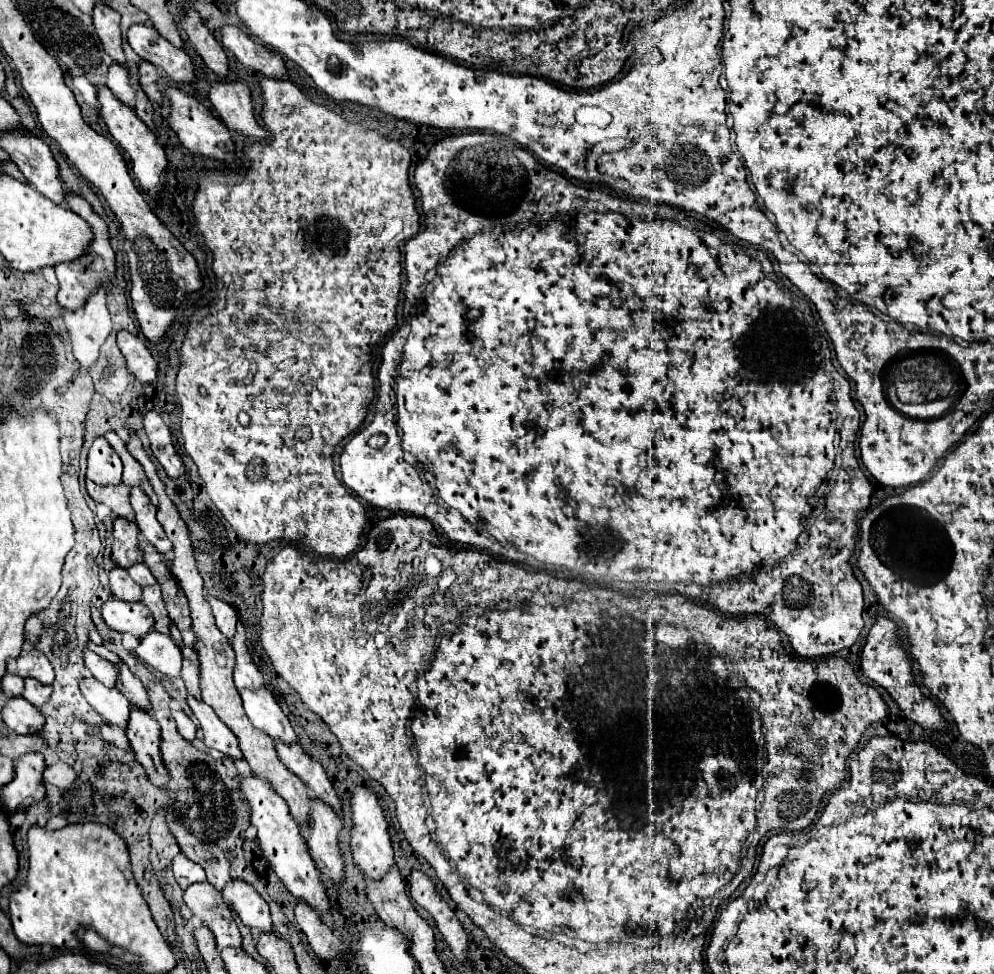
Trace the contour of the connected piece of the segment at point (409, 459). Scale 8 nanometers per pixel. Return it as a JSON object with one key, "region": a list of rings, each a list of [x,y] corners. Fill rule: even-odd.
{"region":[[[464,133],[464,135],[452,135],[452,137],[446,137],[446,139],[442,139],[442,141],[438,141],[438,143],[436,143],[436,145],[434,145],[434,147],[432,147],[432,149],[430,149],[430,151],[428,151],[428,157],[426,157],[426,159],[424,159],[424,161],[422,161],[422,163],[420,163],[420,165],[418,165],[418,167],[416,167],[416,171],[414,171],[414,185],[416,185],[416,189],[418,189],[418,191],[420,191],[420,199],[422,199],[422,209],[424,209],[424,215],[426,215],[426,229],[424,229],[424,231],[422,231],[422,233],[418,233],[418,235],[416,235],[416,237],[414,237],[414,239],[410,239],[410,241],[408,241],[408,243],[406,243],[406,245],[404,245],[404,267],[406,267],[406,275],[407,275],[407,283],[408,283],[408,287],[406,287],[406,301],[404,301],[404,311],[416,311],[416,307],[420,307],[420,309],[418,309],[418,317],[422,317],[422,315],[424,315],[424,317],[426,317],[426,315],[428,315],[428,317],[430,317],[430,321],[416,321],[416,319],[414,319],[414,317],[416,317],[416,315],[412,315],[412,319],[410,319],[410,325],[408,325],[408,321],[404,321],[404,325],[402,325],[402,327],[400,327],[400,329],[398,329],[398,331],[396,331],[396,333],[394,333],[394,335],[392,335],[392,337],[390,337],[390,339],[388,339],[388,343],[392,343],[392,347],[390,347],[390,349],[388,349],[388,347],[386,347],[386,345],[384,345],[384,351],[382,351],[382,363],[380,363],[380,369],[378,369],[378,401],[376,401],[376,413],[374,413],[374,419],[372,419],[372,423],[370,423],[370,425],[367,425],[367,426],[366,426],[366,427],[364,427],[364,429],[362,429],[362,431],[360,431],[360,433],[358,433],[358,435],[352,435],[352,437],[350,437],[350,441],[348,441],[348,443],[346,443],[346,445],[344,445],[344,451],[342,451],[342,455],[340,455],[340,473],[342,473],[342,483],[344,483],[344,485],[346,485],[346,487],[348,487],[348,489],[350,489],[350,491],[354,491],[354,493],[356,493],[356,495],[358,495],[358,497],[362,497],[362,499],[364,499],[364,501],[368,501],[368,503],[372,503],[372,505],[376,505],[376,507],[382,507],[382,509],[388,509],[388,511],[392,511],[392,513],[410,513],[410,515],[420,515],[420,517],[426,517],[426,519],[428,519],[428,521],[432,521],[432,523],[434,523],[434,525],[438,525],[438,527],[440,527],[440,529],[442,529],[442,531],[444,531],[444,533],[446,533],[446,535],[448,535],[448,537],[450,537],[450,539],[452,539],[452,541],[458,541],[458,543],[466,543],[466,545],[472,545],[472,547],[480,547],[480,549],[486,549],[486,551],[492,551],[492,553],[496,553],[496,555],[500,555],[500,557],[506,557],[506,559],[510,559],[510,561],[514,561],[514,563],[524,563],[524,565],[528,565],[528,563],[532,563],[532,559],[528,559],[528,555],[532,555],[532,557],[534,557],[534,559],[538,559],[538,561],[542,561],[542,563],[548,563],[548,565],[556,565],[556,567],[564,567],[564,569],[556,569],[556,571],[548,571],[548,573],[560,573],[560,571],[562,571],[562,573],[566,573],[566,575],[572,575],[572,573],[576,573],[576,575],[582,575],[582,573],[588,573],[588,571],[592,571],[592,575],[598,575],[598,577],[614,577],[614,579],[620,579],[620,581],[628,581],[628,583],[640,583],[640,581],[652,581],[652,583],[656,583],[656,589],[660,589],[660,591],[670,591],[670,593],[680,593],[680,595],[686,595],[686,597],[690,597],[690,599],[694,599],[694,601],[700,601],[700,603],[708,603],[708,605],[712,605],[712,607],[714,607],[714,609],[716,609],[716,611],[720,611],[720,613],[722,613],[722,615],[726,615],[726,613],[728,613],[728,615],[754,615],[754,613],[758,613],[758,615],[764,615],[764,617],[766,617],[766,619],[768,619],[768,621],[772,621],[772,623],[774,623],[774,625],[776,625],[776,627],[778,627],[778,629],[780,629],[780,631],[782,631],[782,633],[784,633],[784,635],[786,635],[786,637],[788,637],[788,643],[790,643],[790,649],[792,649],[792,651],[794,651],[794,653],[796,653],[796,655],[798,655],[798,657],[802,657],[802,659],[816,659],[816,657],[824,657],[824,655],[832,655],[832,653],[836,653],[836,651],[840,651],[840,649],[846,649],[846,647],[850,647],[850,645],[852,645],[852,643],[854,643],[854,641],[856,641],[856,639],[858,639],[858,635],[860,635],[860,631],[862,631],[862,627],[864,627],[864,619],[862,619],[862,611],[864,611],[864,599],[862,599],[862,587],[860,587],[860,583],[858,583],[858,581],[856,581],[856,577],[854,577],[854,573],[852,573],[852,567],[850,567],[850,563],[848,563],[848,559],[850,559],[850,555],[852,555],[852,551],[854,551],[854,543],[856,543],[856,533],[852,533],[852,531],[859,531],[859,526],[858,526],[858,515],[860,515],[860,513],[862,513],[862,511],[866,511],[866,509],[868,509],[868,507],[869,507],[869,506],[870,506],[870,495],[872,495],[872,485],[870,485],[870,481],[868,481],[868,479],[866,479],[866,477],[864,477],[864,482],[862,482],[862,483],[859,483],[859,484],[855,484],[855,482],[853,482],[853,483],[849,483],[849,482],[841,482],[841,483],[837,483],[837,482],[835,482],[835,483],[834,483],[834,484],[833,484],[833,485],[832,485],[832,491],[828,491],[828,495],[826,495],[826,503],[824,503],[824,507],[818,507],[818,509],[816,509],[816,515],[810,515],[810,513],[812,513],[812,509],[814,509],[814,507],[816,507],[816,505],[818,505],[818,503],[822,503],[822,501],[824,501],[824,493],[826,493],[826,489],[828,489],[828,485],[830,485],[830,483],[832,483],[832,481],[836,481],[836,475],[844,475],[844,477],[842,477],[842,479],[844,479],[844,481],[854,481],[854,479],[850,479],[850,477],[848,477],[848,475],[846,475],[846,473],[844,473],[844,467],[854,467],[854,469],[856,469],[856,471],[858,471],[858,469],[860,469],[860,467],[856,467],[856,465],[858,465],[858,459],[856,459],[856,455],[854,455],[854,441],[856,441],[856,433],[858,433],[858,427],[860,427],[860,417],[858,417],[858,411],[856,411],[856,407],[854,407],[854,401],[852,401],[852,397],[850,397],[850,383],[848,383],[848,379],[846,379],[846,377],[842,377],[842,375],[840,375],[840,373],[838,373],[838,371],[836,371],[836,369],[834,369],[834,365],[832,365],[832,359],[830,359],[830,357],[832,357],[832,355],[830,355],[830,349],[828,349],[828,341],[826,341],[826,337],[824,337],[824,335],[822,335],[822,333],[820,333],[820,331],[818,331],[818,323],[816,323],[816,319],[814,319],[814,313],[812,313],[812,309],[810,309],[810,305],[808,305],[808,301],[806,301],[806,299],[796,299],[796,295],[794,295],[794,293],[792,293],[792,291],[790,291],[790,287],[788,287],[788,289],[786,289],[786,287],[782,287],[782,285],[786,285],[786,281],[784,281],[784,279],[782,279],[782,277],[776,277],[776,273],[774,273],[774,265],[772,265],[772,269],[770,269],[770,263],[772,263],[772,261],[770,261],[770,259],[768,259],[768,255],[766,255],[766,253],[764,253],[764,251],[760,251],[760,249],[752,249],[752,247],[746,247],[746,249],[736,249],[736,247],[734,247],[734,245],[724,245],[724,239],[722,239],[722,237],[720,237],[720,239],[716,239],[716,237],[714,237],[714,235],[712,235],[712,231],[696,231],[696,227],[684,227],[684,223],[676,223],[676,219],[628,219],[628,217],[654,217],[654,205],[650,205],[650,203],[642,203],[642,201],[630,201],[630,199],[620,199],[620,197],[612,197],[612,195],[608,195],[608,193],[606,193],[606,191],[602,191],[602,189],[586,189],[586,187],[578,187],[578,185],[574,185],[574,183],[572,183],[572,181],[568,181],[568,179],[566,179],[566,177],[564,177],[564,175],[560,175],[560,173],[556,173],[556,171],[550,171],[550,169],[546,169],[546,167],[542,167],[542,165],[538,165],[538,161],[536,161],[536,159],[534,159],[534,157],[532,157],[532,155],[530,155],[530,153],[528,153],[528,151],[526,151],[526,149],[522,149],[522,147],[520,147],[520,145],[516,145],[516,143],[514,143],[514,141],[512,141],[512,139],[508,139],[508,137],[504,137],[504,135],[498,135],[498,133]],[[538,189],[541,189],[541,190],[543,190],[543,191],[544,191],[544,193],[545,193],[545,196],[544,196],[544,197],[542,197],[542,198],[541,198],[541,199],[540,199],[540,200],[539,200],[539,201],[538,201],[538,202],[534,202],[534,201],[536,201],[536,191],[538,191]],[[576,209],[582,209],[582,211],[598,211],[598,213],[574,213],[574,212],[573,212],[573,213],[570,213],[570,211],[576,211]],[[726,249],[730,249],[730,251],[732,251],[732,255],[730,255],[730,257],[726,257],[726,255],[724,255],[724,253],[726,253]],[[434,267],[436,267],[436,277],[434,277],[434,279],[432,279],[432,281],[430,281],[430,283],[428,283],[428,285],[426,285],[426,289],[424,289],[424,293],[422,293],[422,285],[424,285],[424,273],[428,273],[428,271],[432,271],[432,269],[434,269]],[[374,433],[384,433],[384,435],[388,435],[388,441],[386,441],[386,443],[384,443],[384,447],[382,447],[382,449],[372,449],[372,447],[370,447],[370,445],[368,445],[368,439],[370,439],[370,437],[372,437],[372,435],[374,435]],[[752,571],[756,571],[756,575],[744,575],[744,579],[732,579],[732,577],[736,577],[736,575],[740,575],[740,573],[752,573]]]}

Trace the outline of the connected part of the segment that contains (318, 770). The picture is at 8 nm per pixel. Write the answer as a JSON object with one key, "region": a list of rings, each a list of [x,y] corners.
{"region":[[[276,739],[274,747],[276,747],[276,751],[278,751],[280,761],[282,761],[296,777],[300,777],[300,779],[314,791],[314,795],[316,795],[318,799],[322,799],[324,803],[328,803],[328,805],[340,815],[340,813],[342,813],[342,811],[340,811],[340,799],[338,799],[334,787],[332,787],[332,783],[330,783],[326,771],[322,769],[322,765],[320,765],[316,759],[312,759],[312,757],[300,747],[300,743],[280,743],[280,741]]]}

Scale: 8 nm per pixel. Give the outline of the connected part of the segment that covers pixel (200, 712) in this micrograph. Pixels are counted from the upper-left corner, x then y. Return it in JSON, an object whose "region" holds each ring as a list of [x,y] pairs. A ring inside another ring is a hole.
{"region":[[[188,695],[188,705],[190,705],[194,717],[200,723],[200,731],[204,735],[204,745],[212,747],[212,749],[218,749],[228,757],[240,759],[242,753],[238,749],[236,735],[218,719],[214,709],[210,705],[206,705],[204,701],[198,701],[198,699],[194,699],[190,695]]]}

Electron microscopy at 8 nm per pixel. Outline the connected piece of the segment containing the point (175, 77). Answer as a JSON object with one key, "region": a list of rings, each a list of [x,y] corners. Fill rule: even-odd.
{"region":[[[132,25],[126,33],[130,47],[148,63],[160,67],[176,83],[192,83],[192,59],[184,49],[170,45],[150,25]]]}

